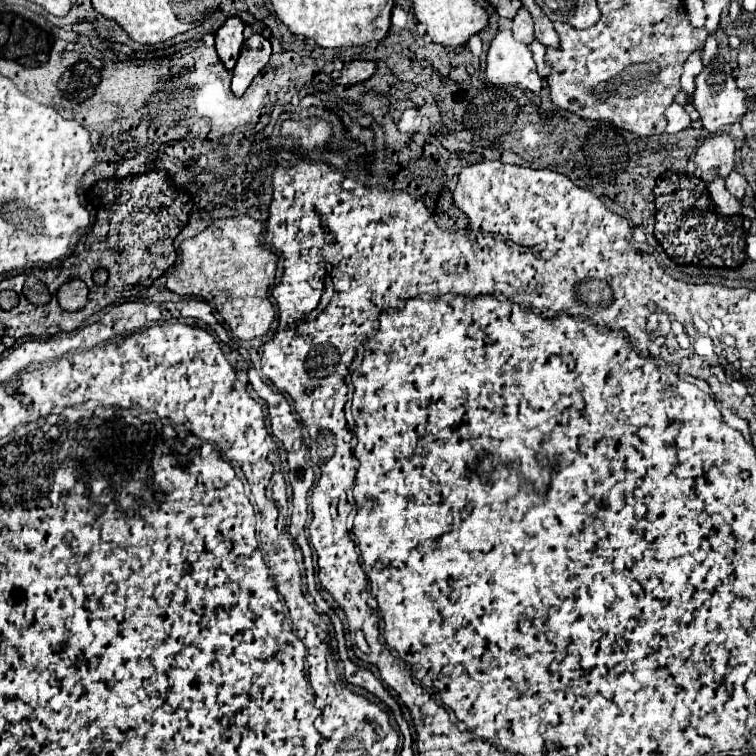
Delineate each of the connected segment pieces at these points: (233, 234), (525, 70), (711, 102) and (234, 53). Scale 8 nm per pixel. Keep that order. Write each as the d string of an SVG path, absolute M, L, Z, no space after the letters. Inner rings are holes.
M251 217L215 221L193 239L181 243L181 263L167 277L167 289L185 297L201 297L211 303L223 315L237 339L249 341L265 335L275 319L267 289L275 279L277 255L259 243L261 237L263 225Z
M499 31L487 55L487 79L493 85L521 85L539 93L543 83L537 75L531 49L513 39L511 31Z
M717 57L709 67L705 67L697 75L697 91L693 93L693 99L695 99L695 109L701 115L703 127L709 133L721 133L721 131L725 131L729 125L741 121L741 117L747 111L745 93L741 93L741 89L737 87L735 79L731 77L729 63L723 57Z
M239 17L227 19L227 23L215 33L215 49L225 65L225 69L233 69L243 45L243 23Z

